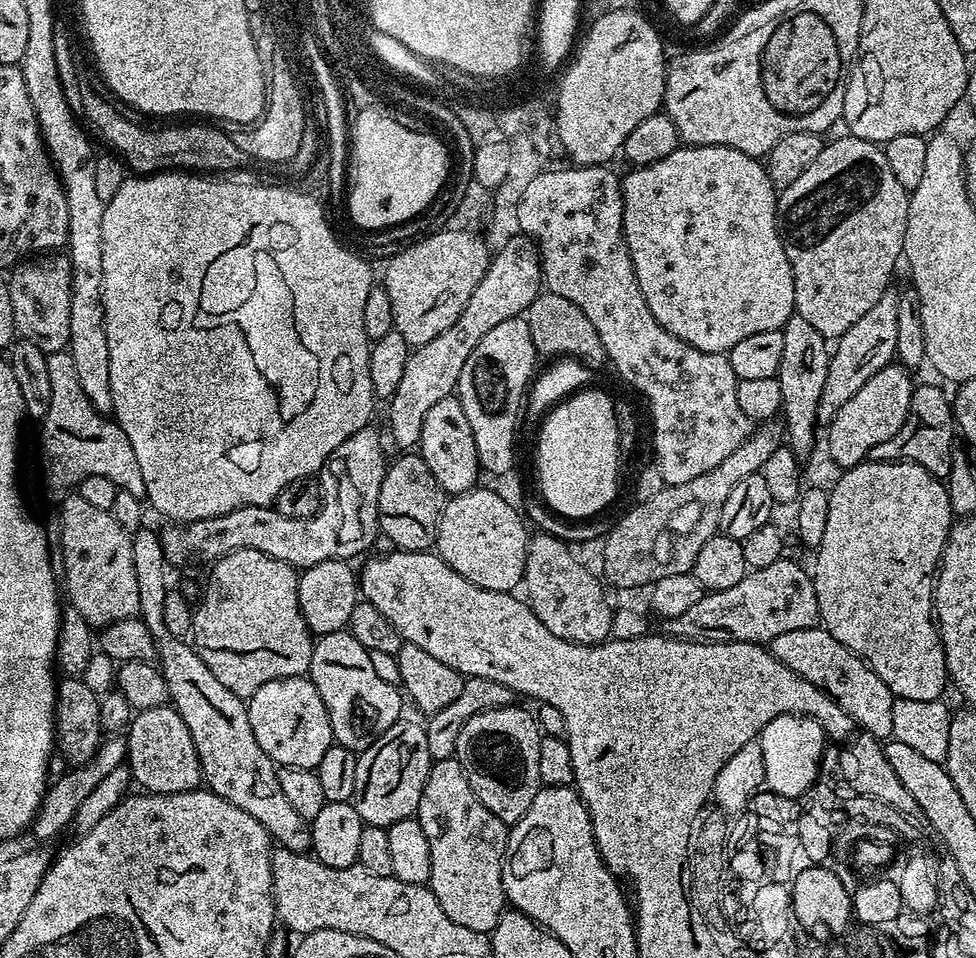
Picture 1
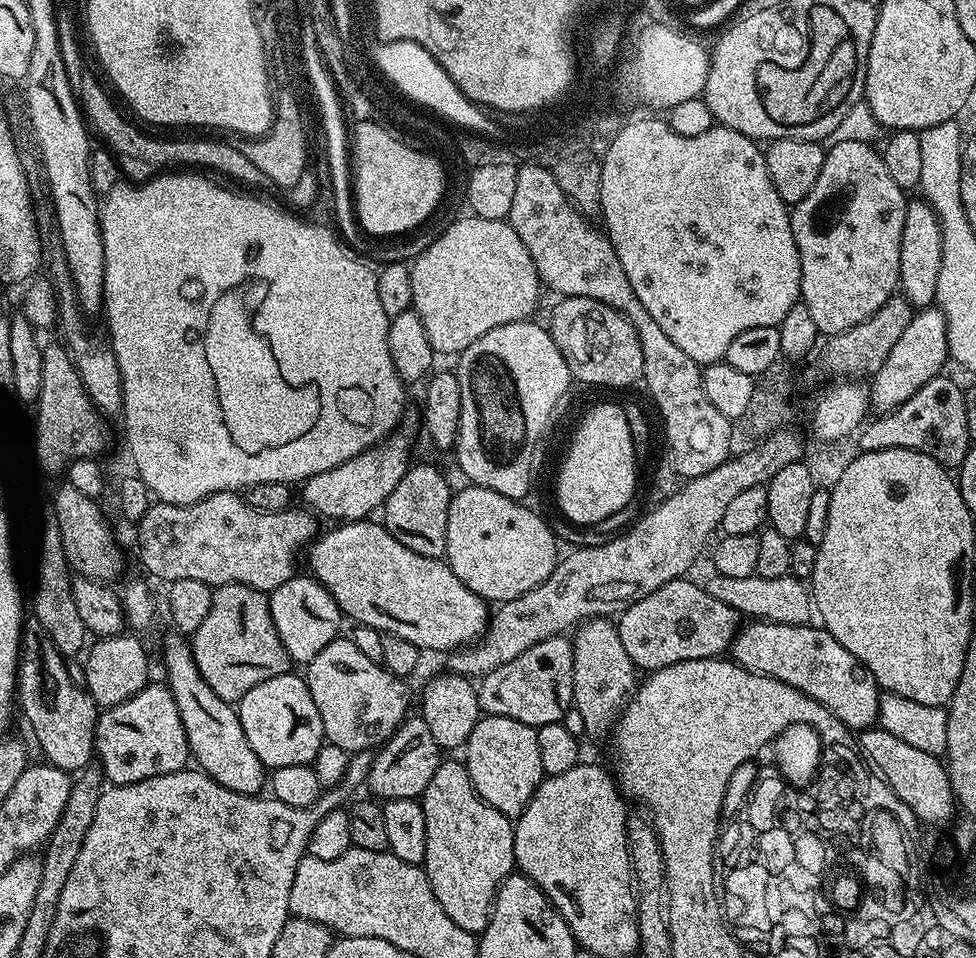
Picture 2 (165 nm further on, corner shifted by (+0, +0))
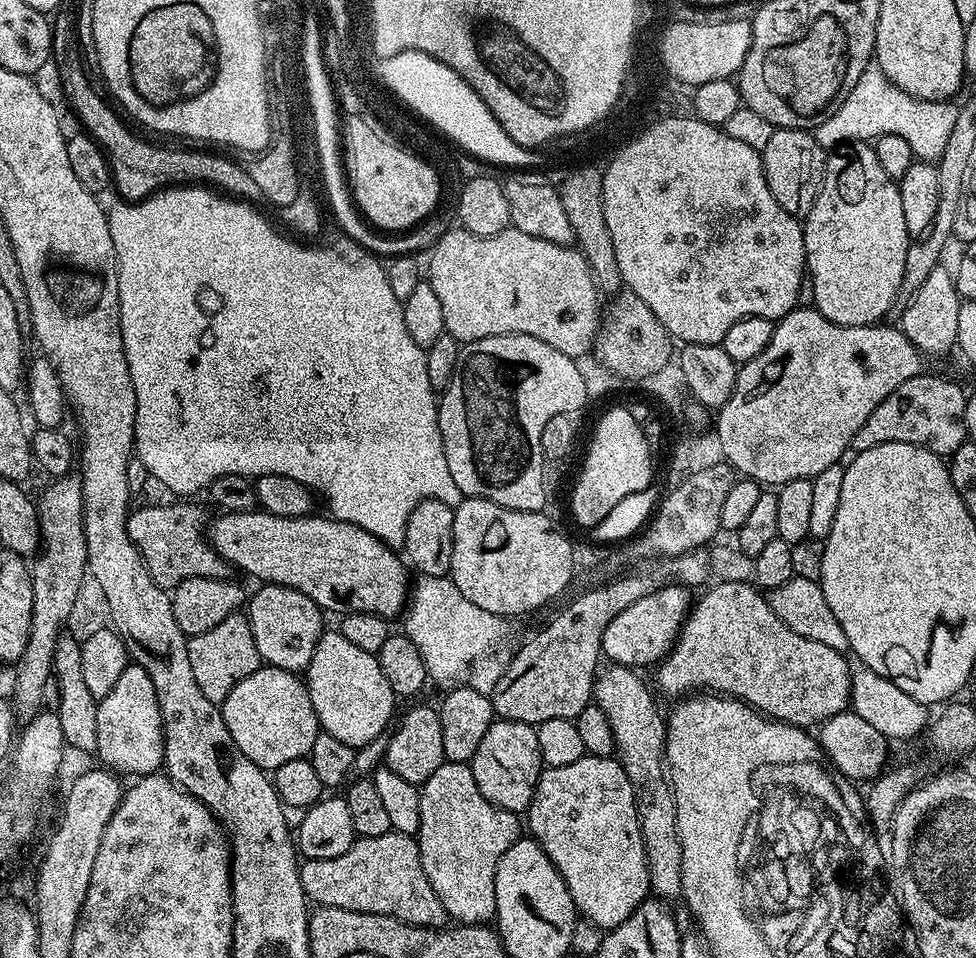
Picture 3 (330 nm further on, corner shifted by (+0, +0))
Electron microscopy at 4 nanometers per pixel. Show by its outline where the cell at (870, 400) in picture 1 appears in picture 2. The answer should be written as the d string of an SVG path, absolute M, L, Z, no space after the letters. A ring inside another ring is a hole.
M939 307L919 309L913 315L910 326L906 326L902 338L894 345L894 350L882 362L876 375L870 380L870 404L877 413L893 412L910 394L922 390L926 382L945 371L944 363L949 363L948 335L946 334L946 318Z

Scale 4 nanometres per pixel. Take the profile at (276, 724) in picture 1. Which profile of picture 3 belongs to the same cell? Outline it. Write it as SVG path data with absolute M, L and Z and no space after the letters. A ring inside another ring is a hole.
M261 666L257 672L242 678L242 682L235 684L228 692L222 705L226 730L230 730L230 738L260 768L274 770L282 766L282 762L294 762L305 759L314 746L314 738L322 731L318 718L314 714L314 706L310 702L308 685L295 672L287 672L281 668Z

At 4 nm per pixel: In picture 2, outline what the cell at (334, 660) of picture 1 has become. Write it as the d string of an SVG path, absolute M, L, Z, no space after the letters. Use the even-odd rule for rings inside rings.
M337 638L306 665L308 689L322 714L324 739L350 754L376 750L390 739L409 715L408 688L383 664L370 662L351 638Z

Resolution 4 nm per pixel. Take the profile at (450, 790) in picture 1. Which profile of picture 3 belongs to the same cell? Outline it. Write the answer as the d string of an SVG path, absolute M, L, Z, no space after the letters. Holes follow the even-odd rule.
M445 762L442 766L438 766L438 770L434 770L434 774L430 774L430 778L426 778L426 782L419 785L420 789L420 805L422 806L422 822L418 833L418 843L420 846L420 857L422 858L422 870L426 870L426 878L430 878L430 886L434 886L434 894L438 894L438 902L442 902L445 913L449 917L453 916L453 921L462 924L488 924L496 915L496 895L494 894L494 874L498 870L498 862L502 858L502 854L506 854L506 850L510 850L510 846L515 840L521 839L522 836L522 820L515 812L507 812L501 808L495 808L486 798L482 798L482 790L478 790L478 782L474 782L474 774L472 773L471 763L454 764Z

